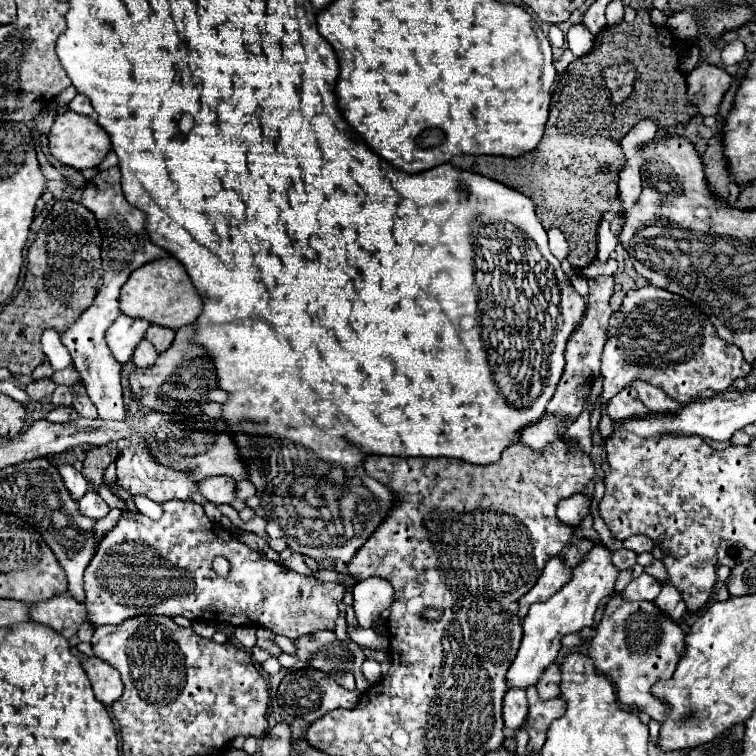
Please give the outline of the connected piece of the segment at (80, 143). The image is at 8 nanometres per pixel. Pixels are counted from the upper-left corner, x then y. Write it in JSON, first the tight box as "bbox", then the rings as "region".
{"bbox":[49,110,111,170],"region":[[[65,110],[55,118],[55,124],[49,132],[49,148],[51,148],[51,154],[61,164],[73,166],[77,170],[85,170],[85,168],[97,168],[101,164],[101,160],[111,150],[111,140],[91,116],[81,116],[77,112]]]}

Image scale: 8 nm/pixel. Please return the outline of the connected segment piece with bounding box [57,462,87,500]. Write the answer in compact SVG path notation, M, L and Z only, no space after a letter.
M63 462L63 464L59 464L57 468L59 468L59 474L61 474L61 478L63 478L67 490L71 492L71 496L73 496L75 500L79 500L79 498L87 492L87 480L83 478L83 474L77 472L69 462Z

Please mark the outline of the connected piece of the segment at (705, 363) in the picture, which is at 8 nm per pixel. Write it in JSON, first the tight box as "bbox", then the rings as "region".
{"bbox":[601,284,751,404],"region":[[[647,284],[625,294],[623,304],[609,320],[607,344],[601,356],[603,404],[633,380],[645,380],[661,388],[667,396],[681,404],[689,404],[707,388],[727,390],[735,378],[751,372],[751,364],[743,360],[743,352],[721,340],[707,316],[689,300]]]}

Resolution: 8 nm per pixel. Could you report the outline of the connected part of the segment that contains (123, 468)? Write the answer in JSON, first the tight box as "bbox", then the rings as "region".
{"bbox":[117,442,197,502],"region":[[[145,442],[127,446],[119,458],[117,458],[117,474],[119,474],[119,482],[121,486],[129,492],[129,494],[141,494],[151,498],[153,502],[169,502],[169,500],[191,500],[191,494],[197,494],[197,480],[191,480],[193,476],[189,476],[189,472],[177,472],[173,468],[165,468],[161,466],[155,456],[149,452],[149,446]]]}

